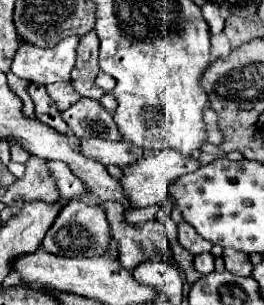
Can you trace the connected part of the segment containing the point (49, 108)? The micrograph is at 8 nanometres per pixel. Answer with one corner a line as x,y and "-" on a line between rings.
32,83
32,85
28,85
28,93
30,93
30,97
32,97
34,105
36,105
36,117
42,123
50,125
52,129
56,129
60,133
68,133
68,125
64,123
64,119
60,115
60,109
56,107
52,97
48,95
46,87

